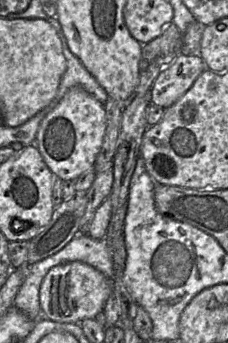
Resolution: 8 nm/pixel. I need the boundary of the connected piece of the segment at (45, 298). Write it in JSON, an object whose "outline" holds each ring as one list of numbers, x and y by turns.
{"outline":[[80,261,59,264,49,270,41,284,41,317,60,323,80,324,103,311,111,293,111,280,91,265]]}

